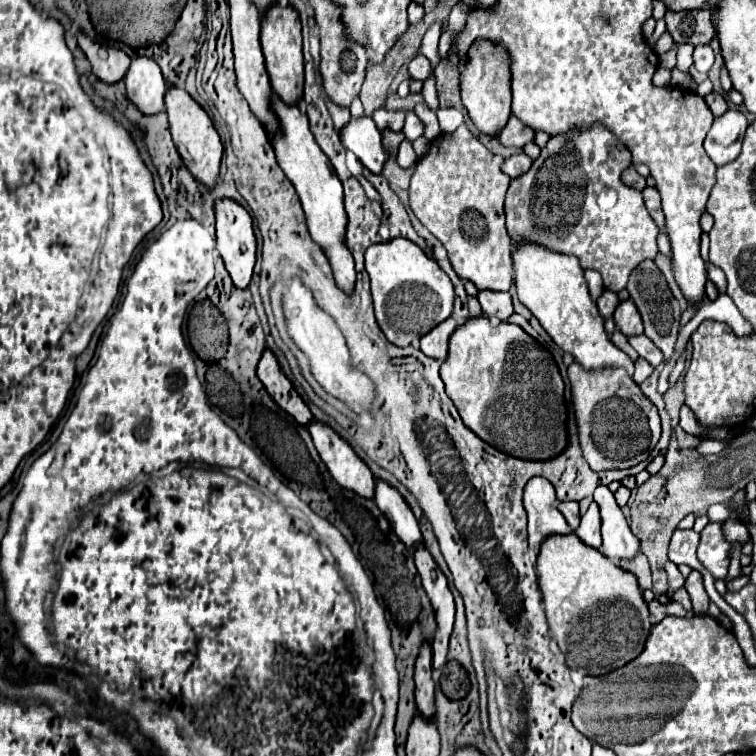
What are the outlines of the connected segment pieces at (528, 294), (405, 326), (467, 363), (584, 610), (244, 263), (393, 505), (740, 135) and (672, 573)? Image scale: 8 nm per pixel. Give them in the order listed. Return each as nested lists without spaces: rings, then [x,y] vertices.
[[[520,241],[520,243],[514,245],[512,259],[514,259],[514,285],[516,285],[516,291],[518,291],[520,303],[526,305],[532,311],[532,315],[540,321],[540,325],[546,329],[546,333],[552,337],[552,341],[562,351],[572,353],[574,359],[588,371],[590,369],[604,369],[604,367],[624,367],[628,371],[628,375],[631,377],[634,375],[635,366],[632,359],[624,351],[620,351],[604,331],[604,319],[600,319],[598,307],[588,293],[584,269],[580,267],[576,257],[548,251],[546,247],[540,247],[536,243]]]
[[[396,237],[392,241],[368,247],[366,271],[372,283],[376,323],[388,341],[396,347],[408,347],[412,341],[418,341],[452,315],[452,281],[416,243],[404,237]]]
[[[486,317],[468,319],[450,339],[440,377],[464,425],[498,451],[518,459],[548,461],[568,447],[562,375],[550,351],[522,327],[492,325]]]
[[[574,533],[552,535],[552,539],[548,537],[540,547],[536,565],[540,571],[540,589],[548,625],[550,631],[554,631],[554,639],[566,655],[566,665],[570,669],[584,675],[606,675],[618,667],[624,667],[644,651],[652,625],[648,621],[648,603],[642,597],[642,589],[634,573],[616,567],[600,551],[586,547]]]
[[[220,199],[214,205],[216,209],[216,247],[224,259],[224,265],[232,277],[232,283],[238,289],[246,289],[252,279],[254,259],[256,259],[256,237],[252,227],[252,217],[244,207],[240,207],[236,201]]]
[[[376,481],[376,505],[386,515],[392,531],[396,531],[398,539],[408,547],[408,551],[414,551],[418,543],[422,543],[422,533],[418,529],[418,521],[414,519],[410,507],[402,499],[402,495],[390,487],[384,481]]]
[[[730,109],[722,117],[716,117],[704,141],[704,149],[708,157],[716,165],[726,165],[728,161],[734,161],[740,155],[746,127],[748,121],[742,111]]]
[[[668,561],[666,563],[666,573],[668,573],[668,583],[670,583],[670,591],[676,591],[676,589],[680,589],[680,587],[684,587],[684,577],[682,577],[682,573],[678,571],[678,567],[672,563],[672,561]]]

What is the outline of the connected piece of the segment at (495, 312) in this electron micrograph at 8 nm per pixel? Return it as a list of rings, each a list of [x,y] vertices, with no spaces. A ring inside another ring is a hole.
[[[480,291],[478,301],[488,317],[498,317],[500,321],[506,321],[512,313],[512,297],[510,293],[496,293],[496,291]]]

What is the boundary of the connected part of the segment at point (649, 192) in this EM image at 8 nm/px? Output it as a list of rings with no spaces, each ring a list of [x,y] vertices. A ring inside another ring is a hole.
[[[646,187],[642,191],[644,195],[644,203],[652,215],[652,219],[656,221],[656,225],[660,227],[662,233],[666,233],[666,227],[664,227],[664,213],[662,213],[662,207],[660,207],[660,193],[654,189],[654,187]]]

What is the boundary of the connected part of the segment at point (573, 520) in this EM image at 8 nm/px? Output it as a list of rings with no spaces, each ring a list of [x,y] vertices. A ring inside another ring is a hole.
[[[564,501],[564,503],[558,505],[558,509],[562,511],[562,515],[566,517],[566,521],[572,529],[576,529],[580,525],[580,515],[578,515],[578,503],[576,501]]]

